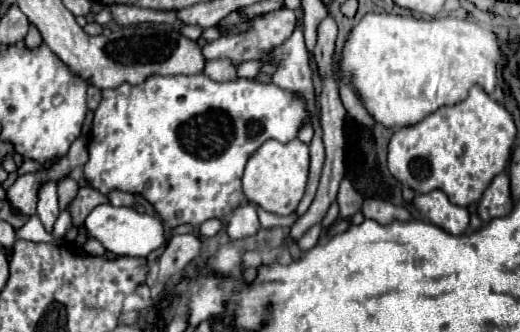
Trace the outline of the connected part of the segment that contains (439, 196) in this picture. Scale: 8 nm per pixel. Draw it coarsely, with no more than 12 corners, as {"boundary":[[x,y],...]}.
{"boundary":[[443,191],[415,197],[415,207],[437,227],[461,235],[469,211]]}

